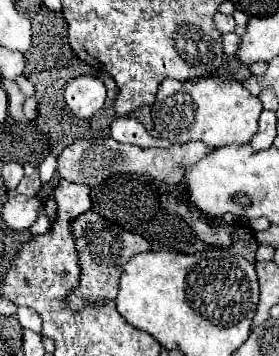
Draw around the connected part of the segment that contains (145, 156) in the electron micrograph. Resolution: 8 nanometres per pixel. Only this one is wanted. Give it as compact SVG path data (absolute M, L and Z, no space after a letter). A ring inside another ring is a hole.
M110 137L104 139L94 139L94 141L80 141L80 147L66 147L62 155L58 157L58 173L62 179L72 181L72 183L82 183L88 187L98 187L106 179L114 175L124 175L124 173L136 173L136 175L148 175L160 183L166 185L178 185L182 181L184 169L188 165L194 165L208 153L208 147L200 141L190 141L182 145L170 145L166 149L142 149L136 145L124 145L118 143Z

